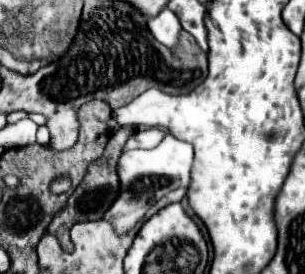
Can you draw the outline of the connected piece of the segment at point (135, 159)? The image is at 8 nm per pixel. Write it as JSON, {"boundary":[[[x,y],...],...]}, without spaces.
{"boundary":[[[167,134],[163,142],[159,142],[151,150],[129,150],[119,156],[119,196],[111,202],[111,208],[103,214],[103,220],[113,224],[113,230],[119,236],[129,234],[135,224],[145,216],[145,212],[153,206],[153,200],[163,198],[171,190],[179,186],[189,186],[189,174],[193,164],[193,146],[177,140]]]}

